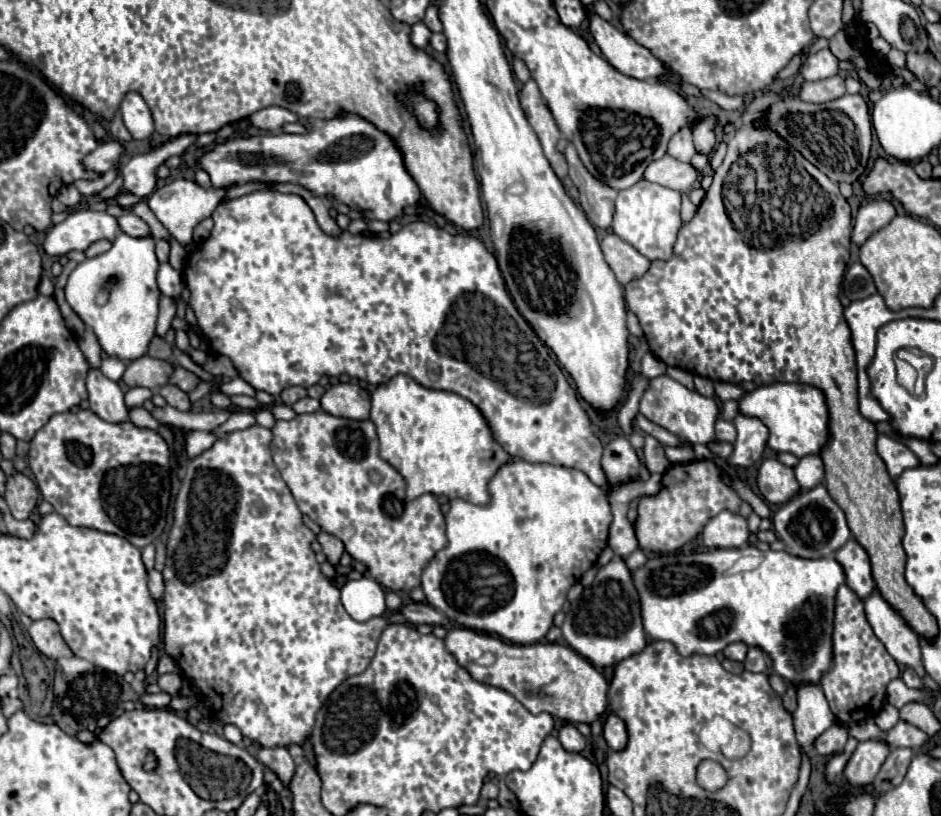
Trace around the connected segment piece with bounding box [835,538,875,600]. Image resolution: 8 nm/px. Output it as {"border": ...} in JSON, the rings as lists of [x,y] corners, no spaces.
{"border":[[[851,538],[851,540],[847,540],[847,544],[843,544],[843,548],[839,548],[835,552],[835,560],[841,564],[841,568],[845,572],[847,586],[861,600],[871,596],[871,592],[875,590],[875,582],[871,578],[869,556],[863,550],[863,546]]]}

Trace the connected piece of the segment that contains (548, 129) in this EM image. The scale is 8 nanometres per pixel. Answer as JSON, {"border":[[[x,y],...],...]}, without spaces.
{"border":[[[527,80],[523,84],[523,90],[519,94],[521,98],[521,108],[531,124],[531,128],[535,130],[535,134],[539,136],[539,142],[543,146],[543,152],[547,156],[547,160],[553,164],[555,172],[561,176],[565,174],[565,156],[557,150],[557,142],[561,138],[561,132],[537,88],[537,84],[533,80]]]}

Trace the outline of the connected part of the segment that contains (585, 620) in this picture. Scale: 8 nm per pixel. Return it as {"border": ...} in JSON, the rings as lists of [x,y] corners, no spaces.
{"border":[[[613,558],[609,564],[601,566],[593,584],[585,588],[575,602],[571,602],[569,610],[571,612],[565,614],[565,622],[561,626],[563,638],[597,668],[617,664],[623,658],[639,654],[647,646],[639,594],[635,592],[631,570],[623,558]]]}

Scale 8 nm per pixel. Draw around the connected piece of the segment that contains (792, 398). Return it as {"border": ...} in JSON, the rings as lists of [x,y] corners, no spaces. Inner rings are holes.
{"border":[[[771,384],[771,386],[759,386],[753,392],[747,392],[745,398],[739,400],[739,412],[747,416],[757,416],[761,422],[769,428],[769,448],[775,452],[791,452],[797,458],[803,458],[807,454],[821,454],[823,446],[829,440],[829,410],[825,402],[825,394],[809,384]]]}

